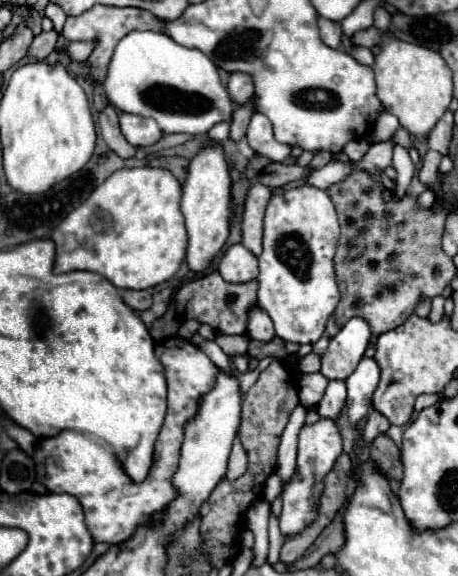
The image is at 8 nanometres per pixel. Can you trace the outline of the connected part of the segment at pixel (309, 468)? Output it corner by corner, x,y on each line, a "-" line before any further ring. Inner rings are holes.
319,418
315,424
303,424
299,432
299,454
297,454
297,472
283,490
283,512
279,516
279,526
285,536
299,534
309,526
317,516
317,504
321,496
321,480
333,468
337,456
341,454
341,434
331,418

